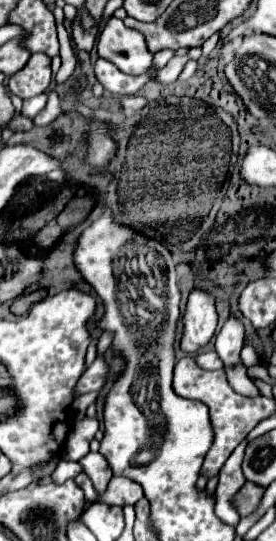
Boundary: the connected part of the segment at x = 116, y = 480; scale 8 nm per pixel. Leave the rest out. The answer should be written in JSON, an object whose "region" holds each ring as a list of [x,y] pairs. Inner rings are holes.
{"region":[[[114,476],[110,480],[108,492],[102,496],[104,504],[118,504],[118,506],[126,506],[126,504],[136,504],[142,498],[142,488],[122,476]]]}

